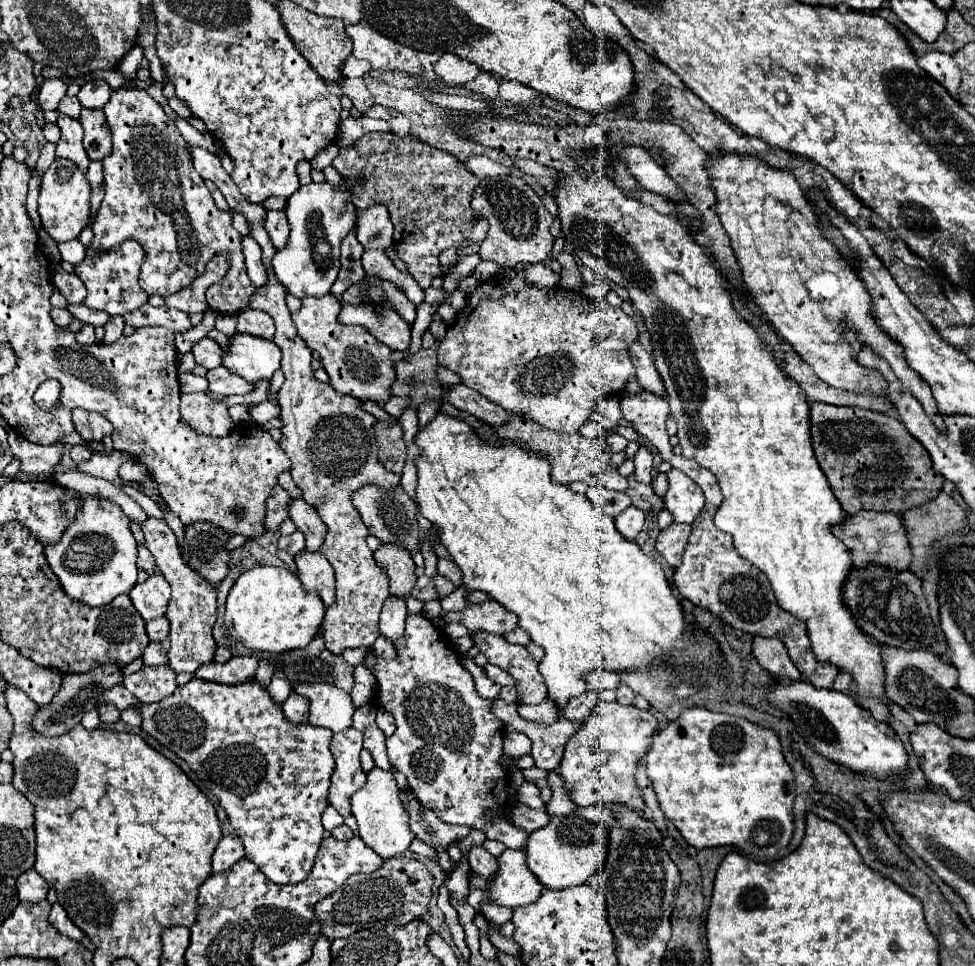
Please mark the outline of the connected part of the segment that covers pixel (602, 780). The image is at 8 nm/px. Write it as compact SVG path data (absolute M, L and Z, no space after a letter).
M616 701L594 705L590 717L566 743L562 763L556 769L556 773L564 781L568 797L578 807L622 803L628 809L636 811L640 817L646 817L646 805L642 801L642 791L634 779L634 771L640 757L648 751L650 739L656 729L658 721L652 711L640 711L632 705L624 707Z

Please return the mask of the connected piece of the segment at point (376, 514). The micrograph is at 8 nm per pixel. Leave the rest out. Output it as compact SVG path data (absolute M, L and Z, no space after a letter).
M364 485L352 493L352 505L360 513L370 535L378 537L382 543L400 545L412 553L420 549L418 547L418 523L414 519L414 499L406 495L402 485L394 489L382 489L378 485Z

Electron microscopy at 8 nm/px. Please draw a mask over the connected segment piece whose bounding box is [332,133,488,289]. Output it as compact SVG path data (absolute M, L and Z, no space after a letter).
M368 133L354 145L340 149L332 167L350 183L352 203L358 211L376 203L388 207L396 233L394 245L398 257L408 265L408 273L422 289L428 289L432 279L442 275L438 255L444 249L464 249L486 239L488 221L478 217L470 207L472 193L480 179L456 157L424 145L412 135L398 137L394 133Z

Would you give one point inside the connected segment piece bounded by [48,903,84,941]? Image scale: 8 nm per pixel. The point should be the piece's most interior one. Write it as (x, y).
(58, 918)

